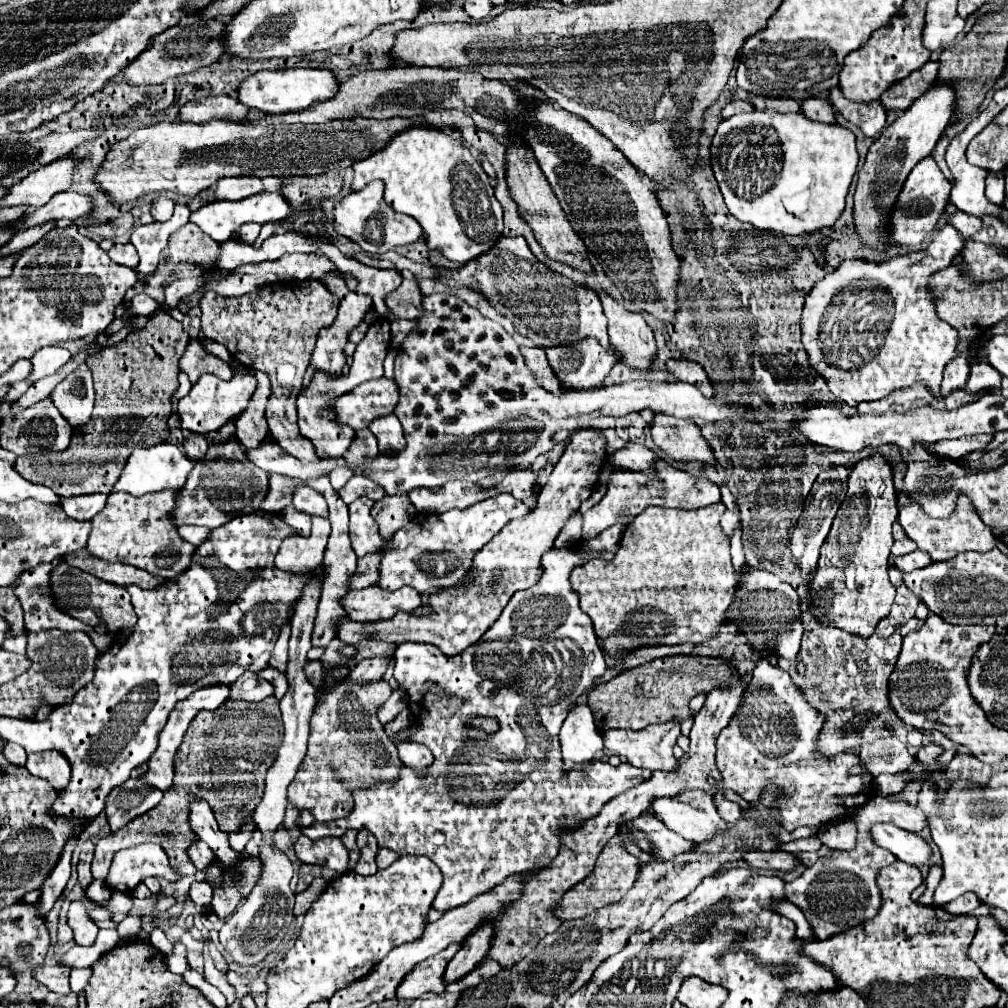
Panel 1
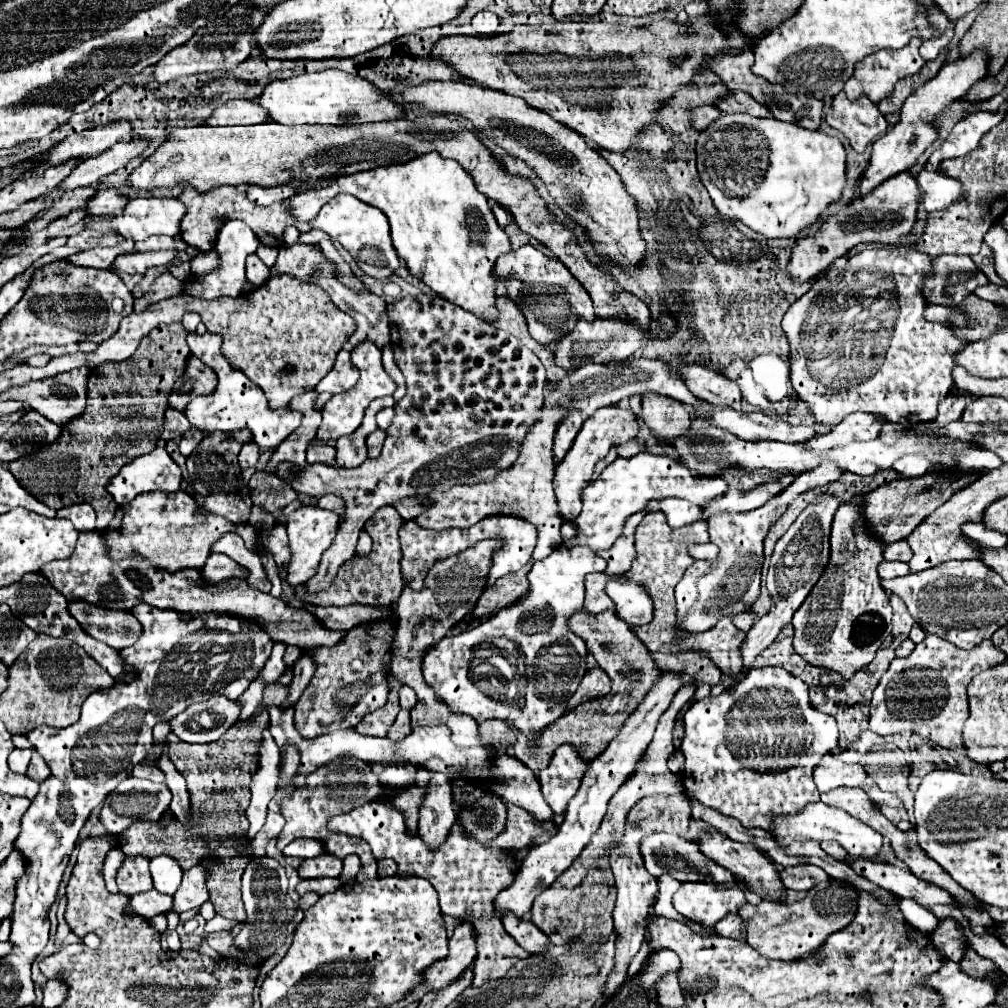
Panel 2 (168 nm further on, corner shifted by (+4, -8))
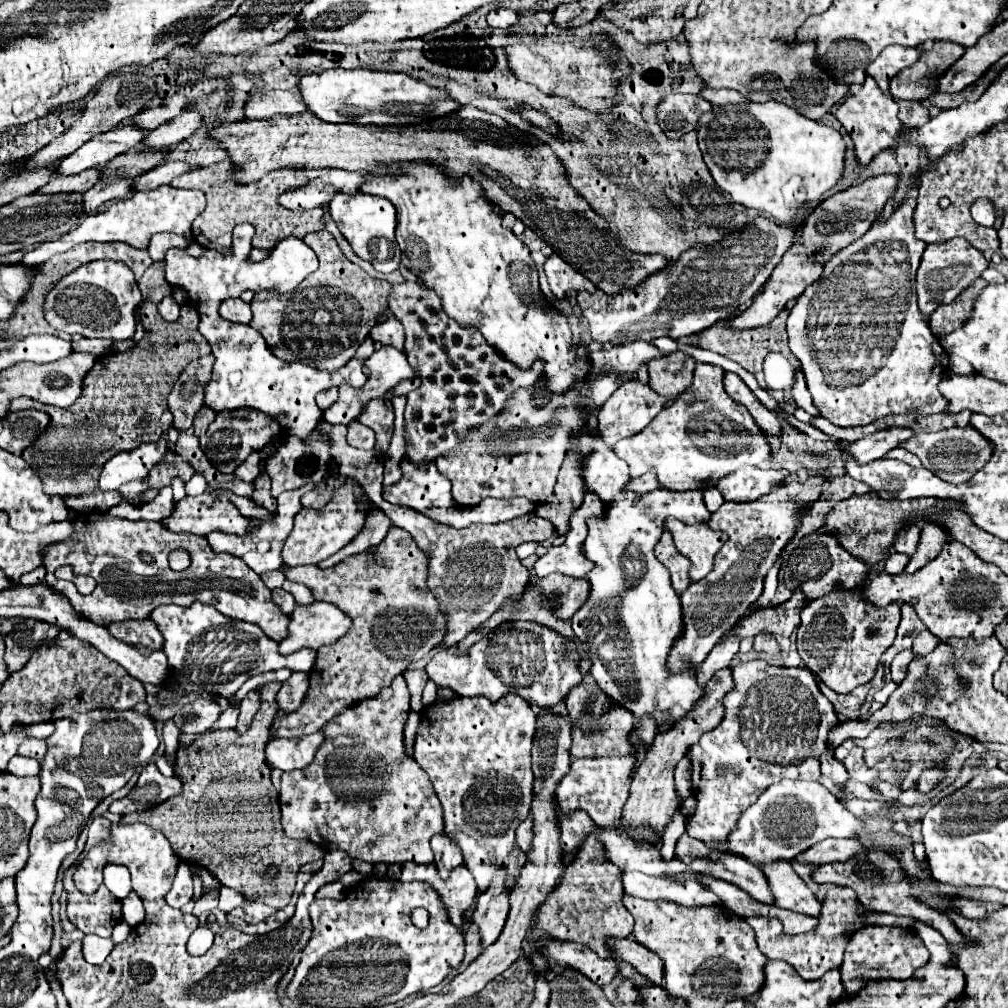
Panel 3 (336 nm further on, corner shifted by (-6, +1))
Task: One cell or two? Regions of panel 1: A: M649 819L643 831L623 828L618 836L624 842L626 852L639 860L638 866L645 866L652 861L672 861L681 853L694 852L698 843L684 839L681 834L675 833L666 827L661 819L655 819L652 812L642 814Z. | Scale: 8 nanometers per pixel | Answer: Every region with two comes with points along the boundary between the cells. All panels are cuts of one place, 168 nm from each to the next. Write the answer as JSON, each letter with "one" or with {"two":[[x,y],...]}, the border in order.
{"A":"one"}

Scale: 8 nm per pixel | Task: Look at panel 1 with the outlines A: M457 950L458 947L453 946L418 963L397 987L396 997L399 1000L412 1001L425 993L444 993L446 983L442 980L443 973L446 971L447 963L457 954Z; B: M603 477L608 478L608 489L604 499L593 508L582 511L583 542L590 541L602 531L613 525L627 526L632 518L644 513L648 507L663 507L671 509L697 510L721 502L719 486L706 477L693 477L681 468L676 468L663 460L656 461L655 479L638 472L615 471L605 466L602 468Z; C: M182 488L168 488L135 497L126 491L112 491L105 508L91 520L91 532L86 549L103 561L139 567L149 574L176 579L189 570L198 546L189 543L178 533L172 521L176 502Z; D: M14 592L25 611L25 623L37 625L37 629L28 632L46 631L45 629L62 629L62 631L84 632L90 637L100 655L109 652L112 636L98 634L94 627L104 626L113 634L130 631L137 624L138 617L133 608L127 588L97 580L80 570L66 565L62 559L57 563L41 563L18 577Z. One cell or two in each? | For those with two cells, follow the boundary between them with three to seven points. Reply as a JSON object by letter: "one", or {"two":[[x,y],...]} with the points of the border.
{"A":"one","B":"one","C":"one","D":{"two":[[55,563],[49,575],[54,601],[69,615],[93,627]]}}

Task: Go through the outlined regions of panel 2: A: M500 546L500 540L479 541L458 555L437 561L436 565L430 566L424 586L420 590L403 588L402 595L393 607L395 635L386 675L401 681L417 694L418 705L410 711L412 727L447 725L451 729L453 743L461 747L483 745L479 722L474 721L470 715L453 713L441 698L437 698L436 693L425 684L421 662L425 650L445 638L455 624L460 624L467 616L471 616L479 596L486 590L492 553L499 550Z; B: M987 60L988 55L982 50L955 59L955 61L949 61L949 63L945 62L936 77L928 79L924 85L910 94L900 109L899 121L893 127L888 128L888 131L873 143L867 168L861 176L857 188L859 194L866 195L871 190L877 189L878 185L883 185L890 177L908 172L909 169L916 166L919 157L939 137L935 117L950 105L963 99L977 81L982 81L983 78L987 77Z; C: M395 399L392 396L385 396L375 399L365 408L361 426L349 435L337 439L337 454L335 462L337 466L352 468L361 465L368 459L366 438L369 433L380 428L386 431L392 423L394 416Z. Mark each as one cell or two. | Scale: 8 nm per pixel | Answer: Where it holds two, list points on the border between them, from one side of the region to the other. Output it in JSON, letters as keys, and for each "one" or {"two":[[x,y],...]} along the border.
{"A":"one","B":"one","C":{"two":[[392,407],[385,406],[375,414],[375,421],[378,427]]}}

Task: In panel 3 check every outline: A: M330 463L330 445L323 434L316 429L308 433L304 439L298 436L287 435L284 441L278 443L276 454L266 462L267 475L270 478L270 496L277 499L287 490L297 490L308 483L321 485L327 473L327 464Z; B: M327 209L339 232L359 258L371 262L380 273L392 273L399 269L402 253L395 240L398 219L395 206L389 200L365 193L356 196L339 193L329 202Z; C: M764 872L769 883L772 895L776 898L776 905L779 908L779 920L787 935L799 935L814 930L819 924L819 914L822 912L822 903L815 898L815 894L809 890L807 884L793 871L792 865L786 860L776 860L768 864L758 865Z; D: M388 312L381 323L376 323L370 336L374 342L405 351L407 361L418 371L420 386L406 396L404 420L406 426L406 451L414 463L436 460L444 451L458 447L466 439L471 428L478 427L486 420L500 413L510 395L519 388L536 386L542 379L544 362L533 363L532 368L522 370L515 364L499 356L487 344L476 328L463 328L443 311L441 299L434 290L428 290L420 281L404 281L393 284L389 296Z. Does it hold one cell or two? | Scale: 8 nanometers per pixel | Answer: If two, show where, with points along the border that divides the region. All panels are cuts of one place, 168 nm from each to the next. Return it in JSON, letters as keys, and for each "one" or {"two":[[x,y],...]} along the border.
{"A":"one","B":"one","C":{"two":[[786,910],[804,913],[817,918]]},"D":{"two":[[389,314],[403,328],[405,335],[403,341],[404,350]]}}

